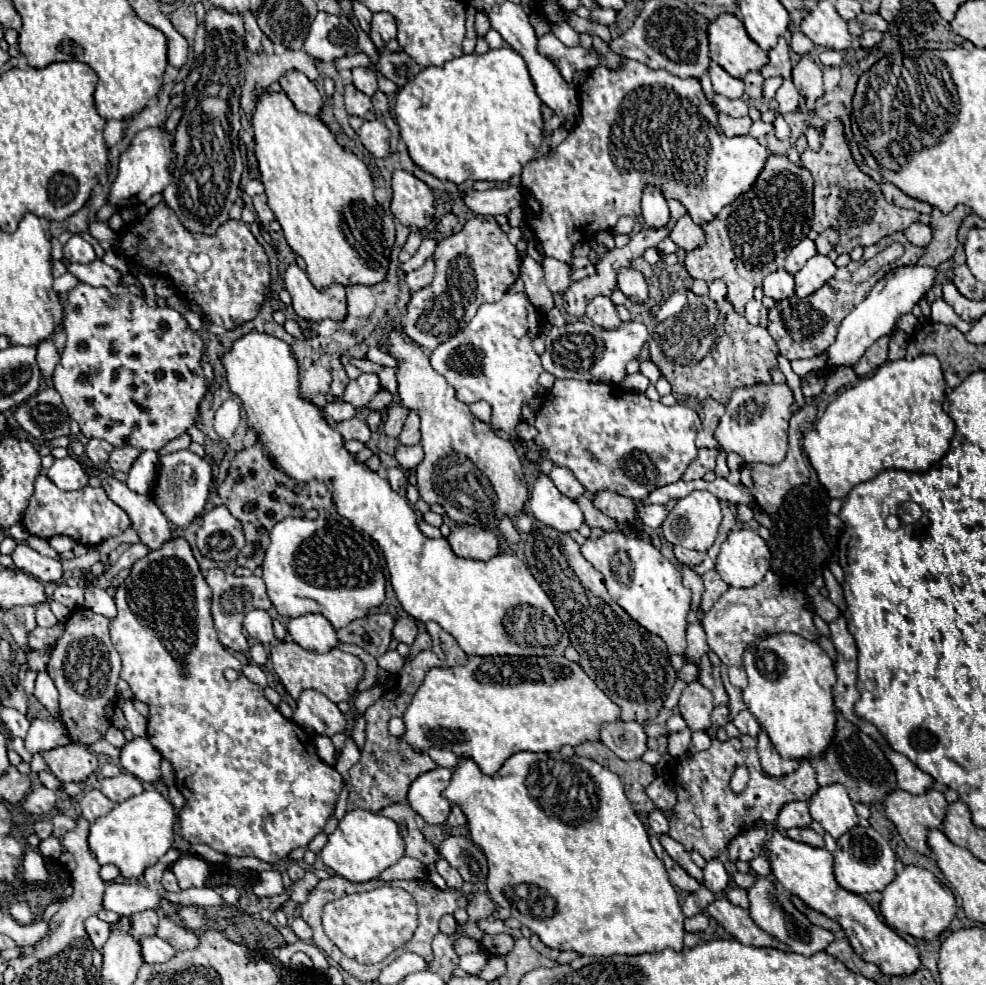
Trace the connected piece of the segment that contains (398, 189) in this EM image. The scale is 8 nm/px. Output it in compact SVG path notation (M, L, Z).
M394 170L390 210L400 220L400 224L422 230L434 218L434 194L414 174Z

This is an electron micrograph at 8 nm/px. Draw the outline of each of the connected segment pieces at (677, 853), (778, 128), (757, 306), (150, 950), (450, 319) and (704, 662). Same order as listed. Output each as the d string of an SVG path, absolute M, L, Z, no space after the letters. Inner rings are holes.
M660 836L660 844L662 844L664 850L670 854L672 860L676 860L692 878L696 878L698 882L702 882L702 870L690 860L690 854L686 852L686 848L684 848L680 842L672 840L670 836Z
M781 115L776 116L773 122L773 126L774 126L775 134L777 138L779 138L780 140L789 139L791 134L790 128Z
M753 299L745 307L745 318L752 325L761 325L766 327L768 324L768 310L763 306L761 301Z
M154 936L154 938L144 938L140 940L142 944L142 956L144 956L144 962L168 962L172 956L176 956L176 950L164 942L162 938Z
M470 218L460 232L438 242L434 264L434 282L410 298L408 312L402 316L404 332L426 350L434 350L438 344L464 330L480 304L498 302L506 294L518 278L520 254L494 220ZM472 274L476 288L472 284Z
M704 654L700 664L698 664L698 680L700 684L704 684L712 694L714 694L714 704L728 704L728 694L722 686L722 678L720 678L720 666L710 664L708 656Z

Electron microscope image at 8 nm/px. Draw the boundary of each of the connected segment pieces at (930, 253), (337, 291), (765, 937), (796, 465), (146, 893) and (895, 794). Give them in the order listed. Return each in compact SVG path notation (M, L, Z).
M958 204L950 214L942 214L938 208L932 210L930 228L934 232L934 238L926 246L926 254L918 260L920 266L938 266L954 254L958 246L956 234L966 216L968 216L968 208L964 204Z
M290 264L284 274L284 286L290 292L294 312L300 318L310 322L346 318L346 292L342 284L332 284L330 288L318 290L298 264Z
M724 896L716 898L712 904L704 906L702 914L714 918L720 926L724 926L742 944L770 946L770 948L778 948L778 950L788 950L786 944L778 942L776 938L772 938L770 934L760 930L744 908L738 908L738 906L730 904Z
M804 406L802 410L794 412L792 418L790 418L790 430L788 430L788 454L786 454L786 460L780 462L780 464L774 464L774 466L768 466L768 464L746 464L742 468L742 484L752 492L756 504L766 512L766 514L776 514L778 508L782 506L782 500L786 496L786 492L798 484L804 484L808 482L808 474L810 474L810 466L808 466L808 460L804 458L802 454L802 446L800 446L800 440L804 436L804 432L808 428L812 428L816 420L816 412L814 412L814 406Z
M171 848L154 866L146 869L144 877L146 884L116 880L106 886L104 894L104 908L120 914L132 916L142 910L156 910L164 900L164 886L162 876L164 868L179 859L179 851Z
M892 790L886 800L884 800L884 806L886 806L886 816L894 822L896 830L900 832L902 840L906 842L906 846L910 846L912 850L920 852L920 854L930 854L930 848L928 848L928 842L926 842L926 834L930 828L938 828L942 830L942 820L944 820L944 812L946 812L946 798L942 792L938 790L926 790L924 794L910 794L910 792L904 792L904 790Z

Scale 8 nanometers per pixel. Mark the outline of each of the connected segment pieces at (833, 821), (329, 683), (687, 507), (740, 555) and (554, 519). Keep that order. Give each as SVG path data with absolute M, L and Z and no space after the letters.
M842 784L820 788L810 800L810 814L832 838L840 838L858 824L852 800Z
M278 642L276 646L270 648L270 660L276 676L280 678L286 692L294 700L298 700L302 690L314 688L336 704L350 702L356 696L356 686L364 676L364 664L356 656L342 652L338 648L334 648L326 654L318 654L318 652L308 652L308 650L300 648L296 642Z
M694 490L692 494L688 494L686 498L676 502L674 510L666 516L666 520L662 524L662 532L664 532L664 538L674 546L678 544L678 546L684 546L684 548L706 552L714 544L714 540L718 536L720 522L722 522L720 500L710 492Z
M732 530L716 558L720 578L736 588L750 588L762 582L770 568L770 550L756 530Z
M538 474L538 480L532 488L530 510L536 520L550 528L556 528L558 532L578 530L584 522L584 514L578 504L560 494L560 490L544 474Z

